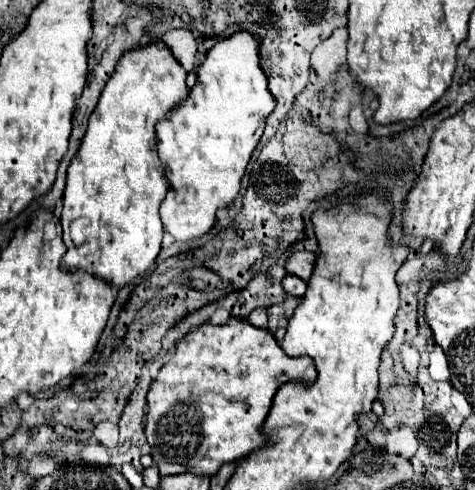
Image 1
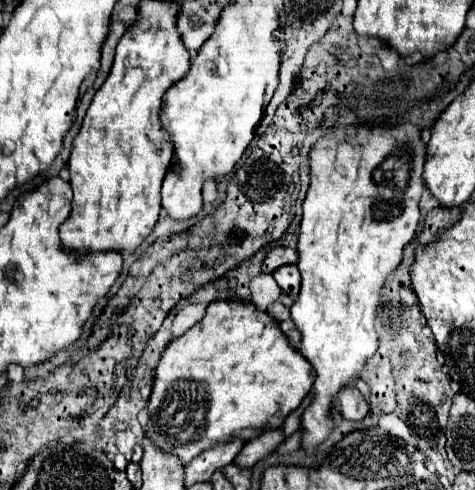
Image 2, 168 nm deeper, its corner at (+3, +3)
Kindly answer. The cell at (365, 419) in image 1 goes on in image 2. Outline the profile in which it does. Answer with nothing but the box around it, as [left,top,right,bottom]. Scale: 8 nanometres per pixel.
[337,386,369,420]

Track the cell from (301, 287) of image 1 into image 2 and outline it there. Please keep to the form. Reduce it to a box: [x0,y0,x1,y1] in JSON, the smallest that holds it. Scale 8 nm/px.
[273,266,301,296]

